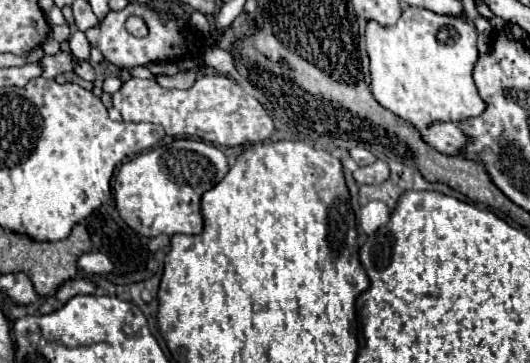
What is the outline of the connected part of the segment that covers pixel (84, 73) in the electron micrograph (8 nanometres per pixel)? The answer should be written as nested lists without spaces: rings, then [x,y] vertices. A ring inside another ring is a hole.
[[[77,61],[77,65],[75,65],[73,71],[75,71],[81,79],[85,79],[85,81],[95,81],[95,69],[91,67],[89,61]]]

